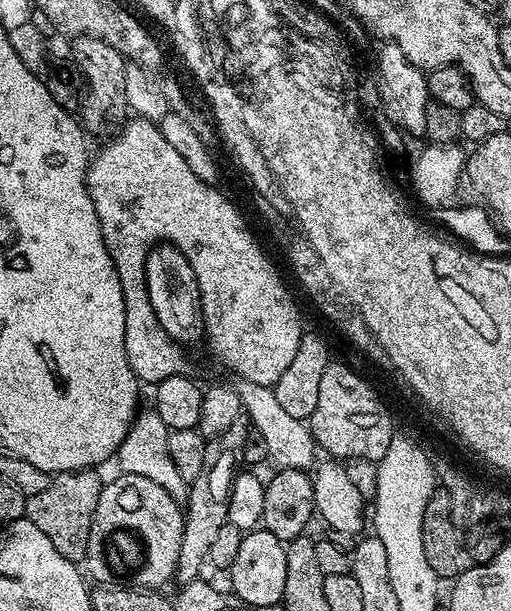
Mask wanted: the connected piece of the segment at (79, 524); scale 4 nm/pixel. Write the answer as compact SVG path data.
M94 470L64 471L52 478L49 489L42 493L33 493L25 499L25 517L49 537L53 549L61 553L71 563L82 564L83 558L88 558L91 542L89 533L93 525L93 513L97 509L97 501L103 492L104 480L95 476Z

